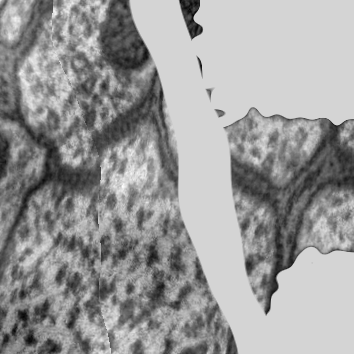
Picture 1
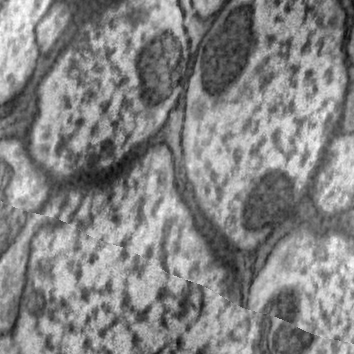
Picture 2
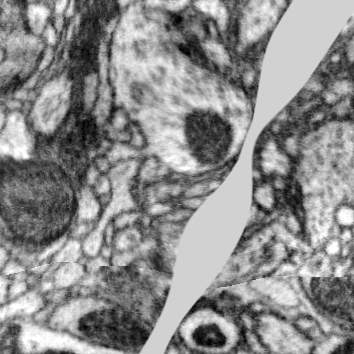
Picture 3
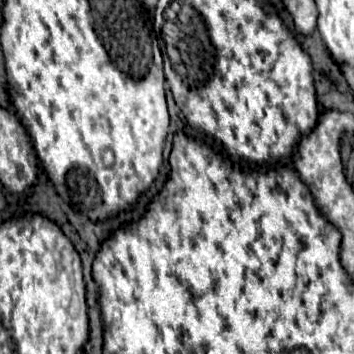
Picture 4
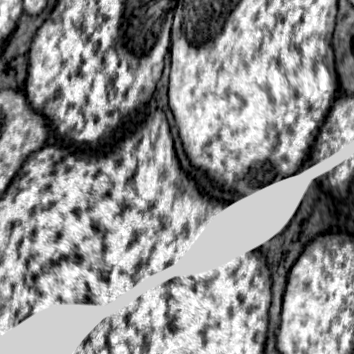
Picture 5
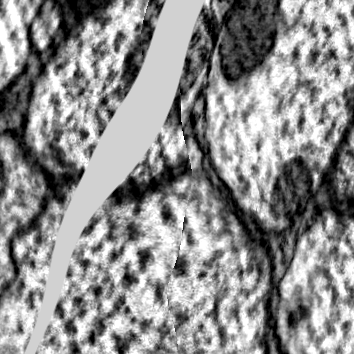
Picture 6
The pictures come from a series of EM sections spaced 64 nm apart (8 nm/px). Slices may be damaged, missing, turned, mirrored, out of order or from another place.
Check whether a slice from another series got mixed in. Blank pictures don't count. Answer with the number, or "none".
3

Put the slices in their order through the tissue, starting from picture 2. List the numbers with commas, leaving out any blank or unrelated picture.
2, 6, 4, 5, 1

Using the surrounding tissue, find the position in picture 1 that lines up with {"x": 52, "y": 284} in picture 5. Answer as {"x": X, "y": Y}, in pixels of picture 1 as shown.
{"x": 47, "y": 330}

